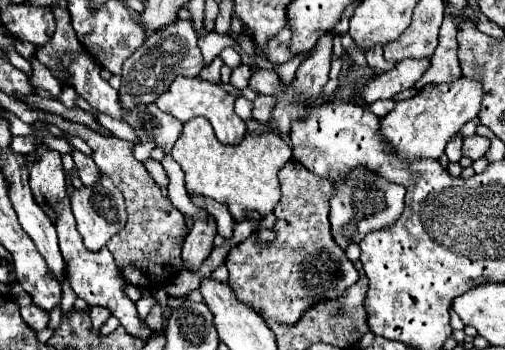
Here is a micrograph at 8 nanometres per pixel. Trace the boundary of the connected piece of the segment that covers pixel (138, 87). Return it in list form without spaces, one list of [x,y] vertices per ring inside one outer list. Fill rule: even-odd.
[[[177,20],[161,30],[155,30],[147,36],[147,40],[127,58],[123,64],[123,86],[119,88],[119,98],[127,108],[135,108],[139,104],[155,102],[165,90],[171,80],[177,76],[197,76],[203,68],[203,56],[197,46],[197,36],[189,20]]]

